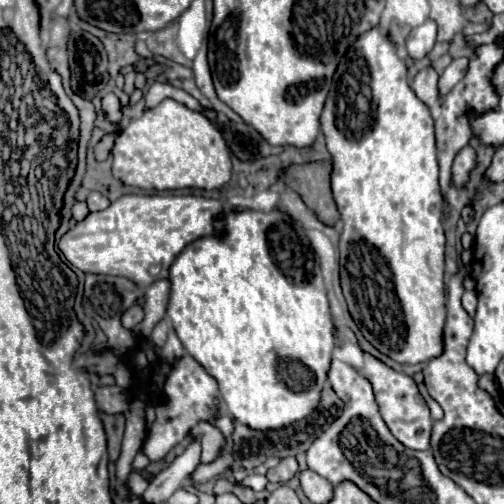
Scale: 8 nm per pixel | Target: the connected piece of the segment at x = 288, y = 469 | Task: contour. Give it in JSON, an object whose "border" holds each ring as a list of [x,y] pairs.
{"border":[[[282,458],[276,468],[270,468],[270,470],[266,472],[266,476],[268,476],[270,482],[284,484],[284,482],[288,482],[296,472],[298,472],[298,462],[296,462],[296,458]]]}

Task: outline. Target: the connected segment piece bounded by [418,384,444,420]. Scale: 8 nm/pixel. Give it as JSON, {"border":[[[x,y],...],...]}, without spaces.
{"border":[[[420,384],[418,388],[420,388],[420,394],[424,396],[424,400],[426,400],[426,404],[428,404],[428,408],[430,408],[430,412],[432,412],[432,418],[434,418],[434,420],[440,420],[440,418],[444,416],[444,412],[442,412],[442,408],[440,408],[440,406],[436,404],[436,400],[432,400],[432,398],[430,398],[430,394],[426,392],[426,386],[424,386],[424,384]]]}

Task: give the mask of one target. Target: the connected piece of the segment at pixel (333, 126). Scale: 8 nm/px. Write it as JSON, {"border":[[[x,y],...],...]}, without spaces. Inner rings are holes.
{"border":[[[372,28],[372,32],[366,32],[352,44],[344,60],[340,60],[330,94],[326,98],[324,112],[320,116],[322,132],[326,138],[326,148],[332,154],[334,170],[332,170],[332,192],[334,200],[338,204],[338,212],[342,216],[342,234],[340,234],[340,280],[342,280],[342,292],[348,302],[348,310],[352,314],[352,320],[360,328],[362,336],[378,348],[382,354],[390,356],[392,360],[400,364],[418,364],[428,362],[430,358],[438,356],[442,352],[442,328],[446,318],[446,284],[444,284],[444,226],[442,226],[442,214],[444,214],[444,198],[438,184],[438,160],[436,160],[436,140],[434,140],[434,120],[430,116],[430,110],[424,102],[416,98],[412,88],[408,86],[406,78],[406,66],[396,56],[394,44],[378,32],[378,28]]]}

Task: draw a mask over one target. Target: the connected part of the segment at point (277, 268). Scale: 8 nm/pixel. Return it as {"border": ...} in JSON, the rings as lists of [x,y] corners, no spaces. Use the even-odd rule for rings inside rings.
{"border":[[[242,210],[216,216],[214,234],[190,242],[172,262],[166,314],[186,352],[218,380],[220,396],[240,424],[256,430],[282,428],[318,406],[336,346],[334,324],[318,256],[286,212]]]}

